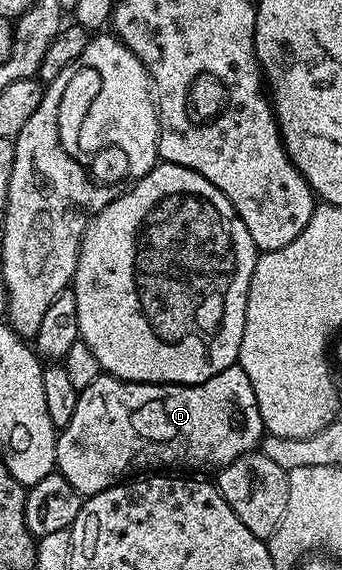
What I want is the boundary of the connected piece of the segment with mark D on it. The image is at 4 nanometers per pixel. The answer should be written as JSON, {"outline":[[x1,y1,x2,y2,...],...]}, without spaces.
{"outline":[[241,365,223,368,223,372,211,376,211,380,194,386,128,382,101,372,87,388,79,391,70,422,60,427,55,470,64,476,71,488,75,488,75,492,88,496,118,485,138,472,157,472,169,468,165,466,186,466,189,472,197,472,200,466,210,466,213,472,220,471,221,467,231,464,239,456,256,451,265,433,255,392]]}

